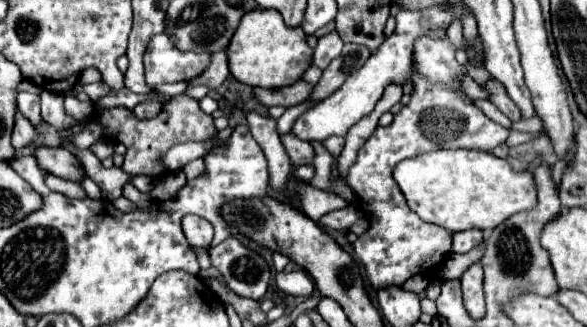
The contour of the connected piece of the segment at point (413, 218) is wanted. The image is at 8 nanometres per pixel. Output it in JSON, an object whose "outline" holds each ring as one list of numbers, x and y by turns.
{"outline":[[419,38,415,42,415,92,411,94,411,102,403,106,399,114,395,114,387,128,375,128,375,132,359,148,355,164,349,168,347,184,357,194,359,208,369,220,367,232,357,238,353,250,357,260,361,260,365,266,367,280,373,290,401,286,415,274,433,274,441,268,443,260,453,254,453,234,447,232,447,228,419,220,419,216,407,208,407,200,395,184,393,168,407,158,415,158,441,148,491,152,495,146,509,138,507,128,489,120,459,90,449,88,449,78,455,78,461,72,465,72,465,68,457,64,455,48,447,38]]}

